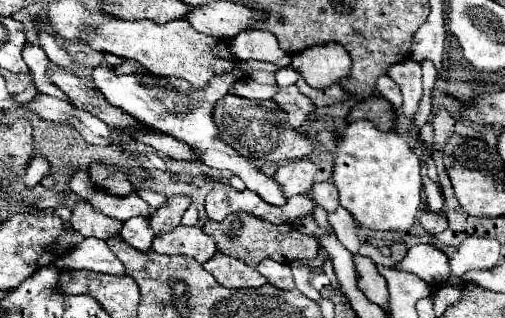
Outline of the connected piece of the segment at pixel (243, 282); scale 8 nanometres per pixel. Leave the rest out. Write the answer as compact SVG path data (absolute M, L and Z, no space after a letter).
M220 251L212 259L208 259L208 263L204 263L202 267L208 273L212 273L220 285L232 287L232 289L262 287L268 283L266 277L260 275L256 269L252 269L246 263L242 263L240 259L232 259Z

